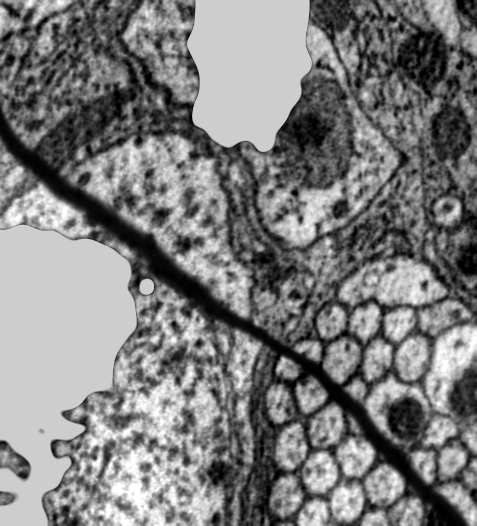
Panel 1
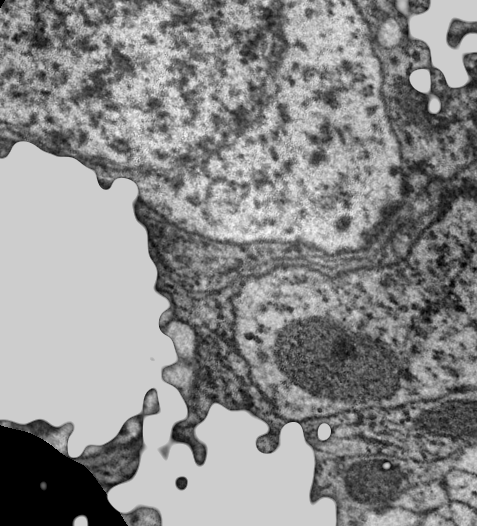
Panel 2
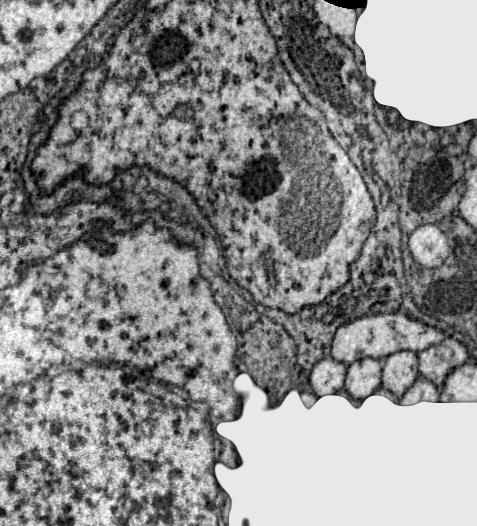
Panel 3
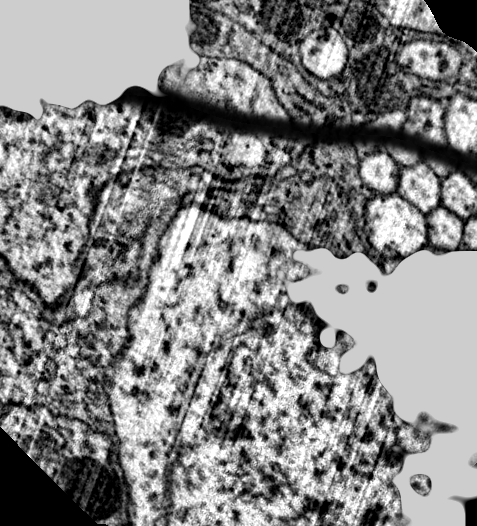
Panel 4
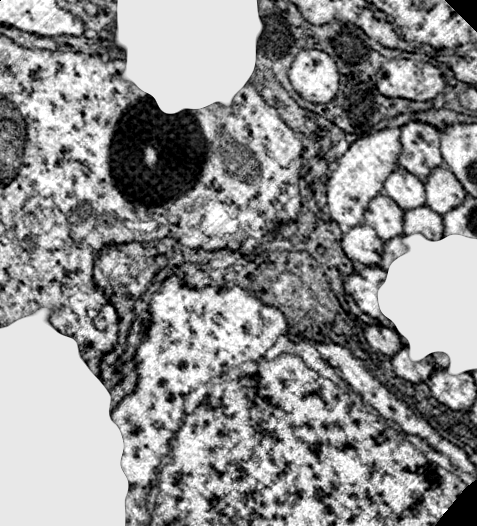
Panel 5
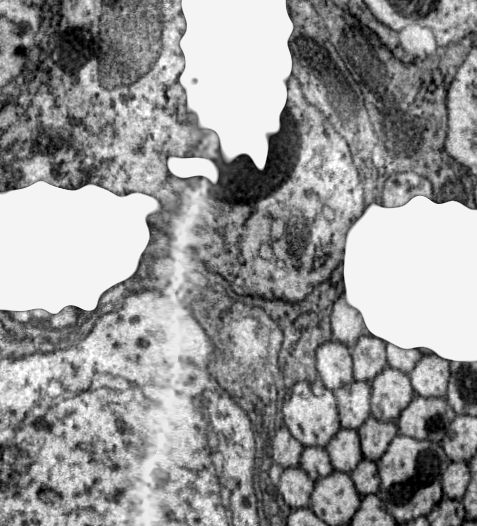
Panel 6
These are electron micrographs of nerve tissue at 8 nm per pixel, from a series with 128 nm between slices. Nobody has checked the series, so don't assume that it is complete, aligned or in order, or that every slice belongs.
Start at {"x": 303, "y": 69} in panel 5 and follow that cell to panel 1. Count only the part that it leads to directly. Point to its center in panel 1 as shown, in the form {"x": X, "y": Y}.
{"x": 448, "y": 214}

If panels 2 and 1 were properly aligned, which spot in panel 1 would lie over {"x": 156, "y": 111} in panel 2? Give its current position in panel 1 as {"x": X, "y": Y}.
{"x": 166, "y": 375}

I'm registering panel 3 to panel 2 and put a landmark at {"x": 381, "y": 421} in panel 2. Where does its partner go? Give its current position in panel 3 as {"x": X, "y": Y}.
{"x": 342, "y": 117}

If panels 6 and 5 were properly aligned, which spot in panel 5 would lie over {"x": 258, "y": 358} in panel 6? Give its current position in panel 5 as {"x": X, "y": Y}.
{"x": 308, "y": 299}

